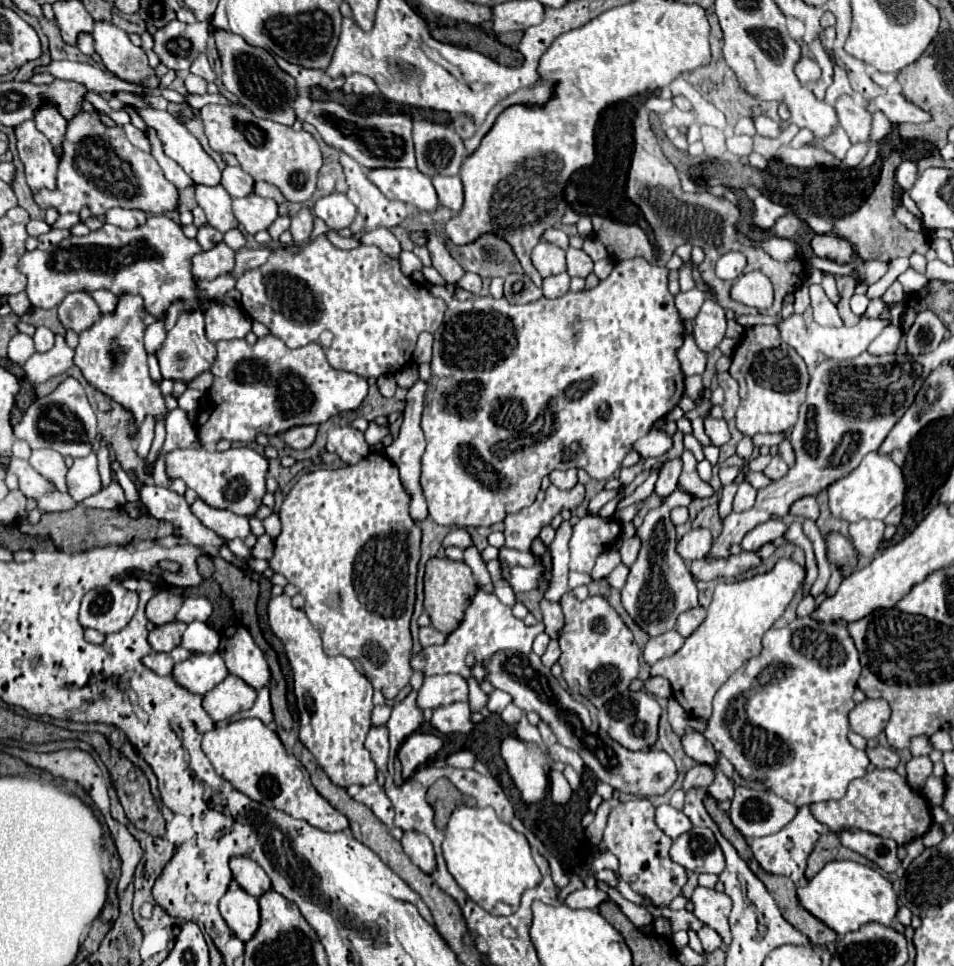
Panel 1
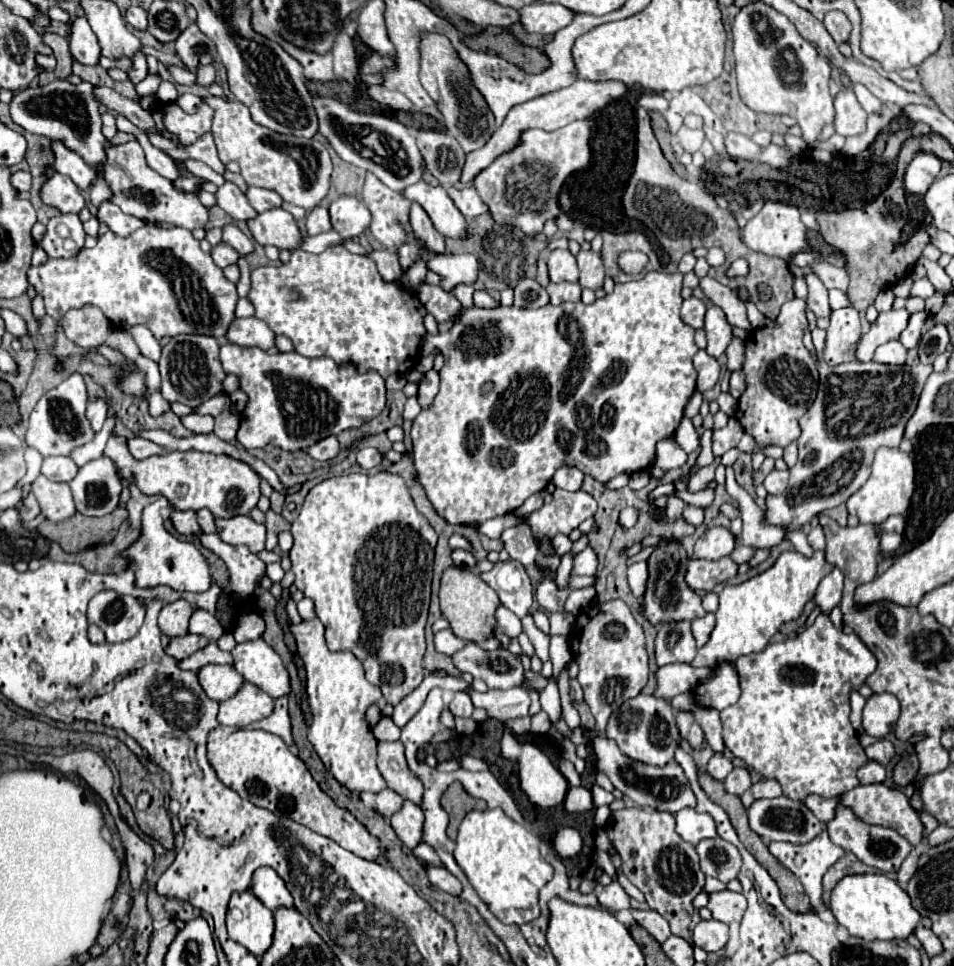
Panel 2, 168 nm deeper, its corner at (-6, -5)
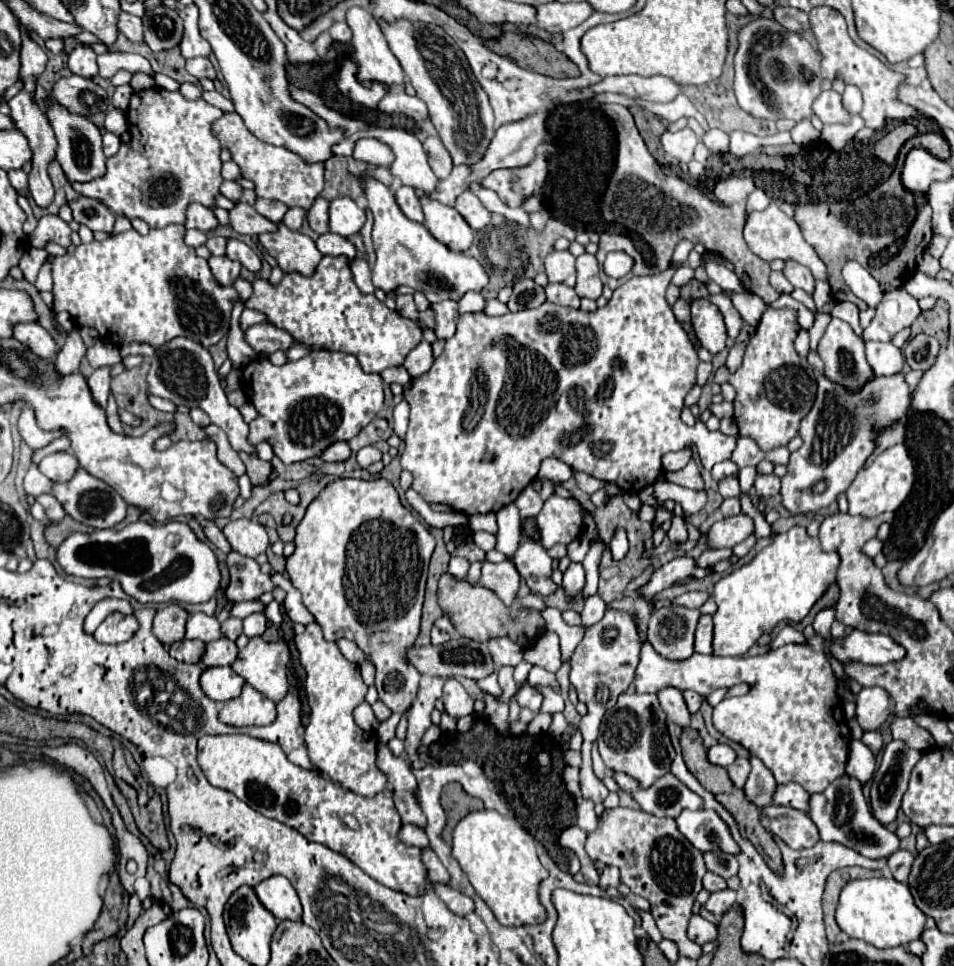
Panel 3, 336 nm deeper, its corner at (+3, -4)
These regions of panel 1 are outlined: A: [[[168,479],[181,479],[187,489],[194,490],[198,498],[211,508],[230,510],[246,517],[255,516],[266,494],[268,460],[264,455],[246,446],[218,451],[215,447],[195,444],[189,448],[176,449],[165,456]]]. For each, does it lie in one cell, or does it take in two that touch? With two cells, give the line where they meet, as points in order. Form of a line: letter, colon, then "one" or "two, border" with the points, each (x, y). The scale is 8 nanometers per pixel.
A: one

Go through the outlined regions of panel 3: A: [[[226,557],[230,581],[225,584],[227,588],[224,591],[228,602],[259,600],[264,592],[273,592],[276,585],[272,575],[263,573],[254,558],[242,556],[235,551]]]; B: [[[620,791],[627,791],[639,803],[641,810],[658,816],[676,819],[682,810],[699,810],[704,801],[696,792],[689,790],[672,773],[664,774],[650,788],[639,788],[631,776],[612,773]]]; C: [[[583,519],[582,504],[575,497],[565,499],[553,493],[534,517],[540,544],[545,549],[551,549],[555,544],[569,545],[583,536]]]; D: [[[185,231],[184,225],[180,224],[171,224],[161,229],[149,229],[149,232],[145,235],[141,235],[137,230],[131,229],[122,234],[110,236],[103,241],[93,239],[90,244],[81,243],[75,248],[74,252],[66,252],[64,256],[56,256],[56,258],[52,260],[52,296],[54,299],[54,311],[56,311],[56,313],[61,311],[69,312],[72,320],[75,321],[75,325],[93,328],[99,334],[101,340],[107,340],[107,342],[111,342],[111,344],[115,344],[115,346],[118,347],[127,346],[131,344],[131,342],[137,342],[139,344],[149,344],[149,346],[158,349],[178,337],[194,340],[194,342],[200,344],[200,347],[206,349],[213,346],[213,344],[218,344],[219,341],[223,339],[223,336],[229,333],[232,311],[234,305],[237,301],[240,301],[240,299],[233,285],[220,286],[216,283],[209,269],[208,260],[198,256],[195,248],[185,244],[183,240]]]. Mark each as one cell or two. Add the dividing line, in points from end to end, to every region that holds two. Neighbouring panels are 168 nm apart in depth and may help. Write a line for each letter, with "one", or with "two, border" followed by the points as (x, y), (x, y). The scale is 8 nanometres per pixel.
A: one
B: one
C: one
D: one

